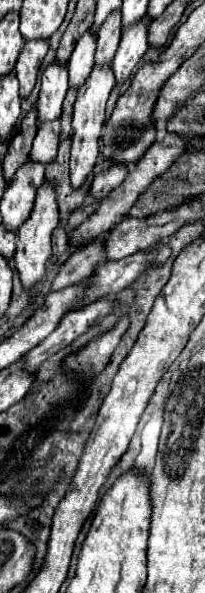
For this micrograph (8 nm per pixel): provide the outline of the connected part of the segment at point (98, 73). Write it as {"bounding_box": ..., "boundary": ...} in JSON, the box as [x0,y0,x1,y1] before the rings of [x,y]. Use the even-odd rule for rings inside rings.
{"bounding_box":[70,67,116,189],"boundary":[[[94,67],[82,89],[78,89],[78,99],[74,103],[74,117],[72,117],[72,157],[70,157],[70,181],[74,189],[80,189],[86,183],[86,177],[92,173],[98,153],[100,153],[100,131],[104,127],[104,115],[106,115],[106,101],[110,97],[110,91],[114,89],[116,79],[110,67]]]}

